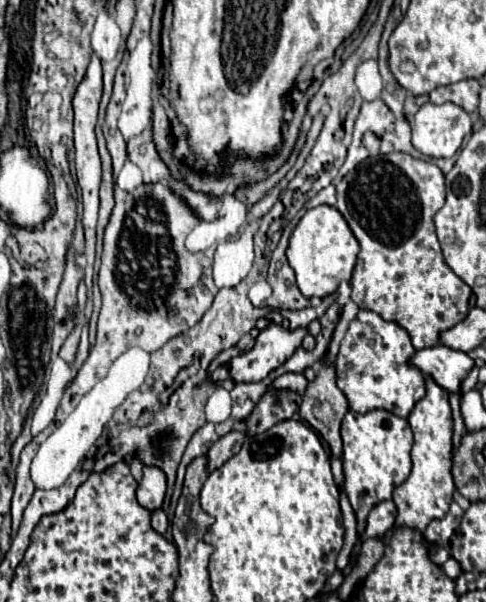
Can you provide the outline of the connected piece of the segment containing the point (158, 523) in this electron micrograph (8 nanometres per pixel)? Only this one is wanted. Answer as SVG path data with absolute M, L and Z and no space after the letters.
M155 510L153 516L151 516L151 526L155 532L159 534L165 534L167 532L167 516L163 510Z

